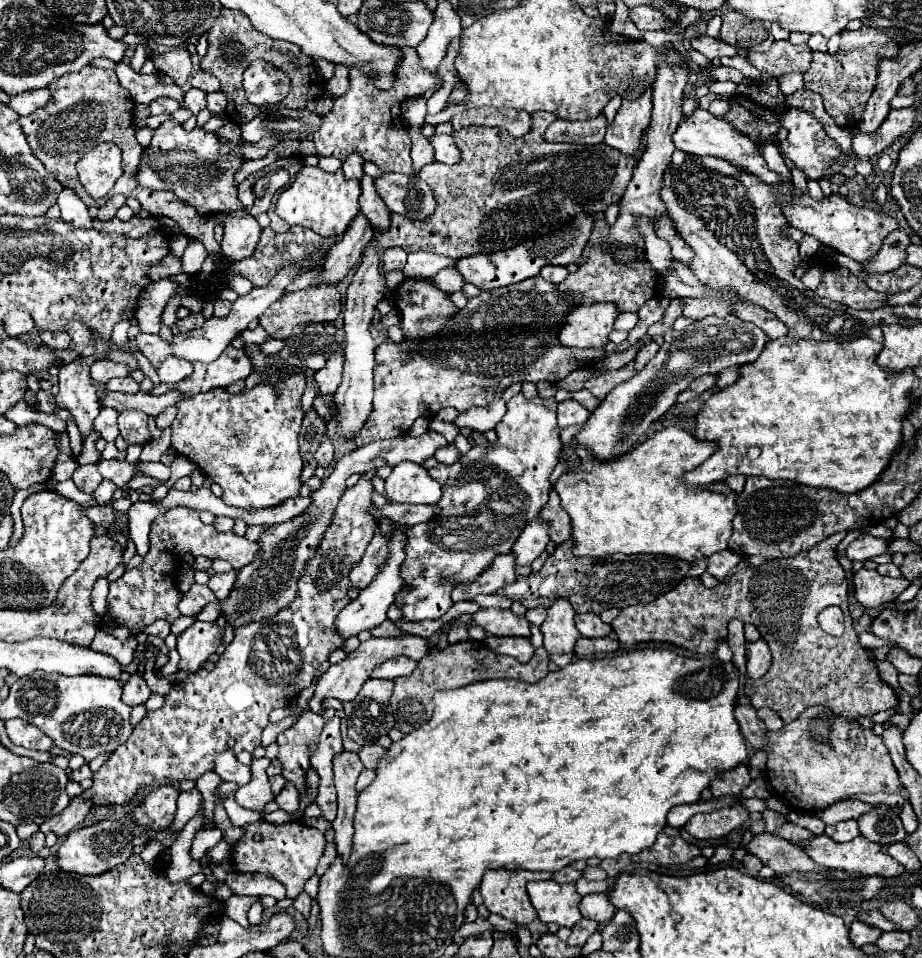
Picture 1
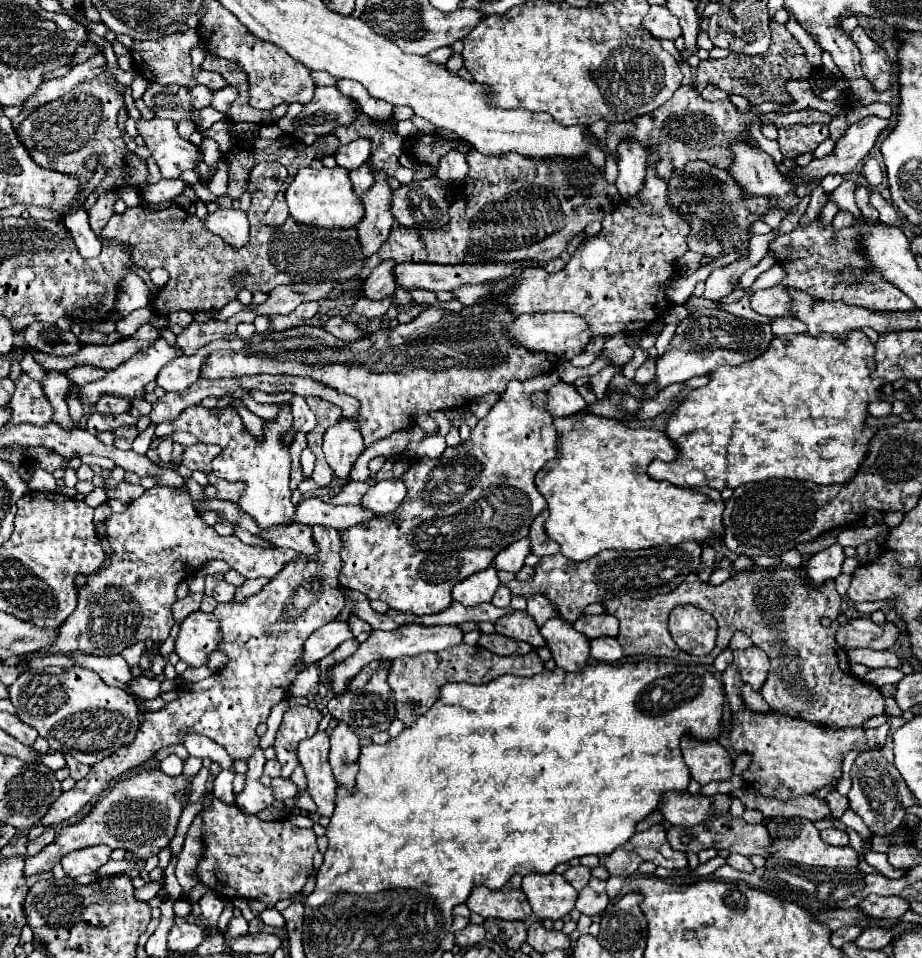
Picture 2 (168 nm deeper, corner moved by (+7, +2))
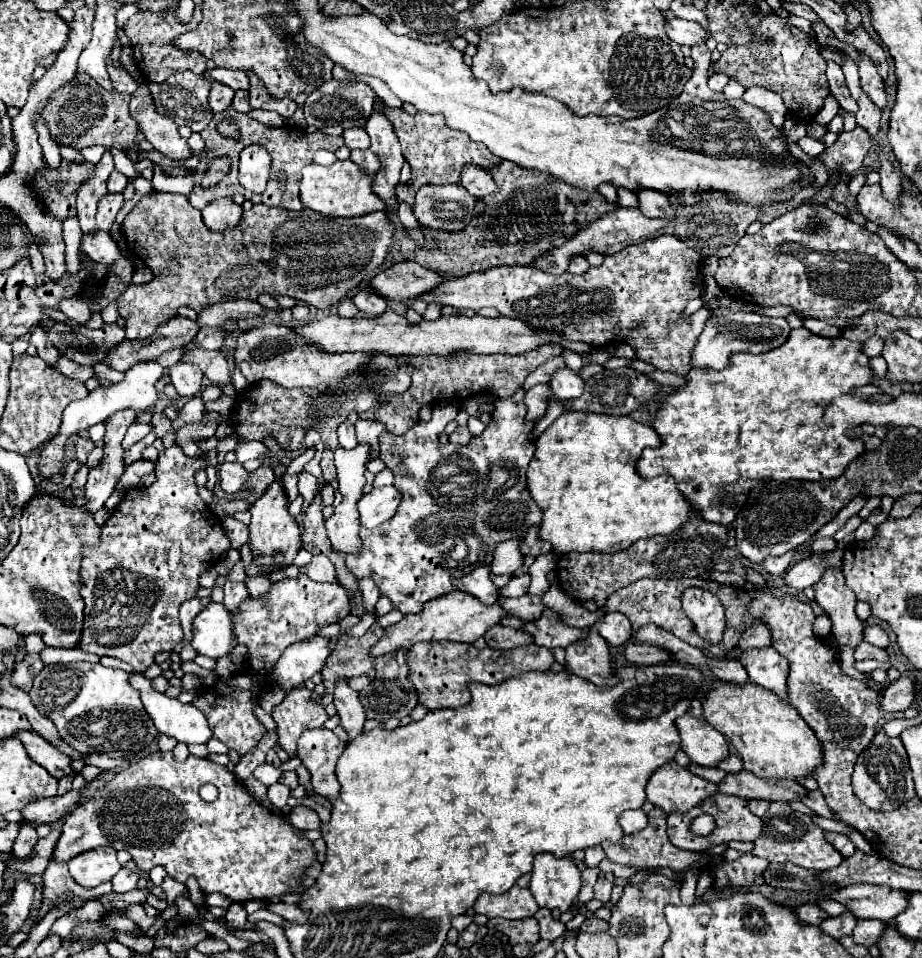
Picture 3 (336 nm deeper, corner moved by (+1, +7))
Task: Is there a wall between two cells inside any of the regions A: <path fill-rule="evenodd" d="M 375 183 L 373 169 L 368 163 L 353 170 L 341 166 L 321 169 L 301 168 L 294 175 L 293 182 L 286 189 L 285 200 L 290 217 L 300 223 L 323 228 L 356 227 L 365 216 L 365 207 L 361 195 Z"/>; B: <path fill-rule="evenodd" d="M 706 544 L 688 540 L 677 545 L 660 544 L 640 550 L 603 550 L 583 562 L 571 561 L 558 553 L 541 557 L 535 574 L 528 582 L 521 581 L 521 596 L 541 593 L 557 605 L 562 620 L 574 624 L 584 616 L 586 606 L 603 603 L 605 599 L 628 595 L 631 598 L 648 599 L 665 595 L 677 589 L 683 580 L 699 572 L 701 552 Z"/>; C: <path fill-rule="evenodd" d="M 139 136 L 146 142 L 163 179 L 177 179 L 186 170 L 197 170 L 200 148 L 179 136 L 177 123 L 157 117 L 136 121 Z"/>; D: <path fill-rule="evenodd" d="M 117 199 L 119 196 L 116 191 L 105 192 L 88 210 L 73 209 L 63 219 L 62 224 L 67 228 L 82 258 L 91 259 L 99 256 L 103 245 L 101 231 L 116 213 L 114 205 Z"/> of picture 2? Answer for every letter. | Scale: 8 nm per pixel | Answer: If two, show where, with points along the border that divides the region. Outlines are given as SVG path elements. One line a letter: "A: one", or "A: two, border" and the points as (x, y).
A: two, border (349, 171), (348, 178), (352, 189), (359, 196)
B: one
C: one
D: two, border (86, 210), (90, 228), (99, 237)

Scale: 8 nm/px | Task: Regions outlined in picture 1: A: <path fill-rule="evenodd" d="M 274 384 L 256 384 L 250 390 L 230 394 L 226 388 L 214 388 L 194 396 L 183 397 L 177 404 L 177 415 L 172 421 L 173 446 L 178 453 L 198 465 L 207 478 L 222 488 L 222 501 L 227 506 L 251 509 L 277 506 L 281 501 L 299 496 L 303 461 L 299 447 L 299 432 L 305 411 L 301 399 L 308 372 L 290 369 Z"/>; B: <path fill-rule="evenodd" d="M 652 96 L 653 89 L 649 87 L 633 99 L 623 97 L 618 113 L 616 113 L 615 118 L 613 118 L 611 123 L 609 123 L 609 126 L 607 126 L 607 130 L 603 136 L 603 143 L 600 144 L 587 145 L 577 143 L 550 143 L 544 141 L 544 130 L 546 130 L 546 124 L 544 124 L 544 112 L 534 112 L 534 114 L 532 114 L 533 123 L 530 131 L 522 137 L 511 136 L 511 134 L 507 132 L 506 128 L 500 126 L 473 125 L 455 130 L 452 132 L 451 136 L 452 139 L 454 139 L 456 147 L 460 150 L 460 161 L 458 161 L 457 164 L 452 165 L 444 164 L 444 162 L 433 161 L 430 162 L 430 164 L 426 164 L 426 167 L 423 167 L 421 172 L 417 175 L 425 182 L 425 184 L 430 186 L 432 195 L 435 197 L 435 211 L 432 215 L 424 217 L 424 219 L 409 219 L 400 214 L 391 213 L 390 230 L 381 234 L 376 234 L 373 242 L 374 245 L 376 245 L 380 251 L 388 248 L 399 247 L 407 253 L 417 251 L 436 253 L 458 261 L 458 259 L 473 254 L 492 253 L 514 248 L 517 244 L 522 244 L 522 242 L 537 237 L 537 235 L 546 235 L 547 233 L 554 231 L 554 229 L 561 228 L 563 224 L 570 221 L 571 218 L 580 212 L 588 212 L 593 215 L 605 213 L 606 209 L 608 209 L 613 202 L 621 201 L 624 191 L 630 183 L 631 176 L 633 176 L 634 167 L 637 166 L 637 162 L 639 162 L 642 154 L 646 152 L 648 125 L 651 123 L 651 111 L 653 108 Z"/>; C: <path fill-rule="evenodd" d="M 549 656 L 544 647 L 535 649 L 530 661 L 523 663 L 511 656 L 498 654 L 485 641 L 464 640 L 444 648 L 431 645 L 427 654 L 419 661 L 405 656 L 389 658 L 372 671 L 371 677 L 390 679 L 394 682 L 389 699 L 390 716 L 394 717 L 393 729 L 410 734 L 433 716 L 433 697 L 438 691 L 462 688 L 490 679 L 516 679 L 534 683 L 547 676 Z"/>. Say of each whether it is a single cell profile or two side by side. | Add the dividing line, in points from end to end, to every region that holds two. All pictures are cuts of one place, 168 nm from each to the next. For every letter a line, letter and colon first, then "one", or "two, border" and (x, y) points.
A: one
B: two, border (647, 125), (641, 131), (638, 147), (633, 153), (626, 153), (603, 143)
C: two, border (418, 661), (411, 672), (399, 675), (392, 680)

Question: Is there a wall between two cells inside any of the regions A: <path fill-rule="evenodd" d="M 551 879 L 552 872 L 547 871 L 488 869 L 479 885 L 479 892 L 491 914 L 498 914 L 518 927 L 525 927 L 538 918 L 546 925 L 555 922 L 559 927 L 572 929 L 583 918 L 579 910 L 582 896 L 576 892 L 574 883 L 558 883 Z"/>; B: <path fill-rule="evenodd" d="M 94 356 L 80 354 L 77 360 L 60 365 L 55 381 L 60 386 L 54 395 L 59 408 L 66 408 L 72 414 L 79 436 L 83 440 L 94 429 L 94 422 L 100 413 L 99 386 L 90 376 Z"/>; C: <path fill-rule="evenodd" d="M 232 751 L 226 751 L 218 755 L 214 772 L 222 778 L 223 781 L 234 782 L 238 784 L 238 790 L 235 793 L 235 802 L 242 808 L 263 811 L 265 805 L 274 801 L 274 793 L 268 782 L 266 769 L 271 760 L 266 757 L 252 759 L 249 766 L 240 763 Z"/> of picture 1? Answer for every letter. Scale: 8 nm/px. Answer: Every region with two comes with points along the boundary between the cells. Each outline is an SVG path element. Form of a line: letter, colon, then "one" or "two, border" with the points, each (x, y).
A: two, border (550, 880), (531, 880), (526, 885), (527, 896), (537, 917)
B: one
C: two, border (249, 765), (251, 779), (248, 783), (239, 787)

